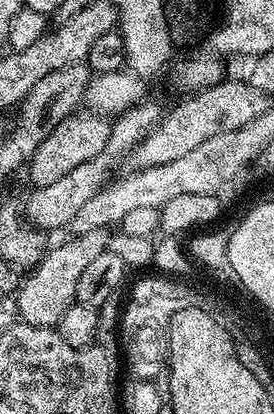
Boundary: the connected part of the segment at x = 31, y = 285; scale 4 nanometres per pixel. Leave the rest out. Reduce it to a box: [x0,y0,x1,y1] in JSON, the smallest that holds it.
[17,229,108,325]

